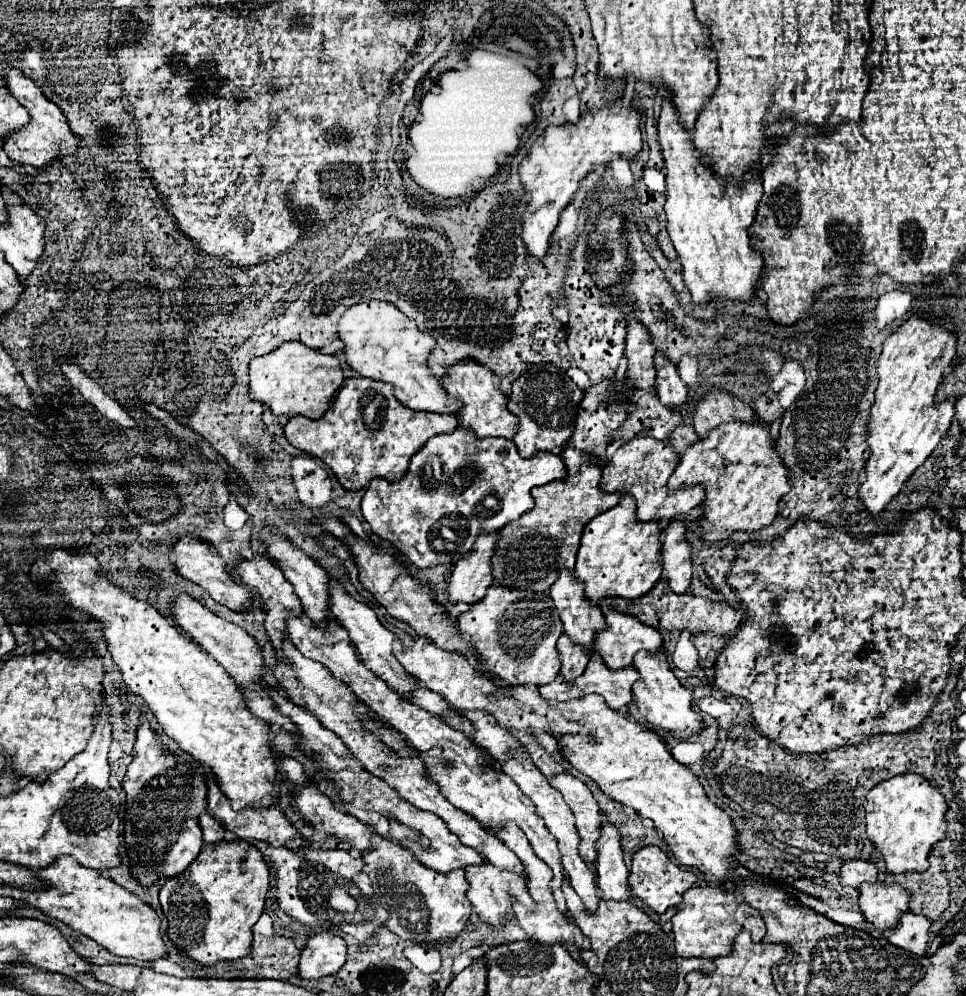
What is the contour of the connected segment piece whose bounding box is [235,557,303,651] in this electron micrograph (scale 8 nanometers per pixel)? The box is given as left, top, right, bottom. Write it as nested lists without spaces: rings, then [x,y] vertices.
[[[265,557],[243,559],[235,569],[237,569],[241,581],[247,587],[259,591],[259,595],[261,595],[261,599],[265,603],[265,629],[267,629],[267,635],[269,635],[271,645],[275,647],[275,651],[281,651],[281,643],[283,643],[283,639],[287,639],[285,619],[289,619],[289,615],[303,615],[301,601],[297,599],[291,583],[283,577],[283,571],[271,559],[265,559]]]

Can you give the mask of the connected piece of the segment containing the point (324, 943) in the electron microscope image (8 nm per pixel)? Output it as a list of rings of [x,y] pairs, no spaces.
[[[315,933],[301,951],[299,975],[303,979],[321,979],[337,973],[347,955],[347,943],[333,933]]]

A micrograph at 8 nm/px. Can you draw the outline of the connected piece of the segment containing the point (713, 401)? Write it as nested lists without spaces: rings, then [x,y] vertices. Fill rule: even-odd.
[[[709,389],[695,405],[693,427],[699,437],[705,437],[713,427],[727,421],[753,421],[755,411],[739,397],[723,391]]]

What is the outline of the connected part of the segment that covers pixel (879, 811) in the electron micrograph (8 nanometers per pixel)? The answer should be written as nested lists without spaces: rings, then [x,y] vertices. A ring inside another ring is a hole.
[[[899,773],[877,783],[867,793],[867,835],[885,857],[889,873],[925,871],[929,867],[929,851],[947,831],[947,809],[949,805],[941,791],[925,777],[913,773]]]

